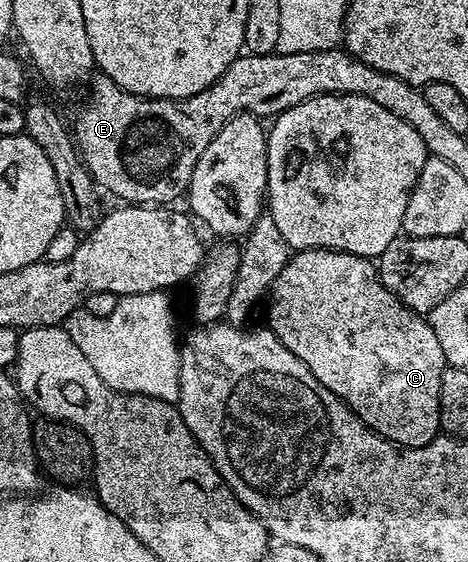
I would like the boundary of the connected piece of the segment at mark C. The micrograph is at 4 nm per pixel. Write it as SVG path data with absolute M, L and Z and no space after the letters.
M318 247L308 251L297 251L287 260L285 269L277 277L277 281L271 287L269 300L271 308L267 311L269 329L325 385L325 389L332 391L342 403L347 404L353 414L366 426L376 431L378 435L388 439L390 443L398 445L400 448L420 447L426 443L431 443L440 434L439 429L439 394L441 393L441 373L444 369L443 354L441 344L437 342L437 333L433 333L430 322L420 312L411 311L404 303L379 279L379 268L370 259L363 259L359 255L350 255L344 251L329 251Z

